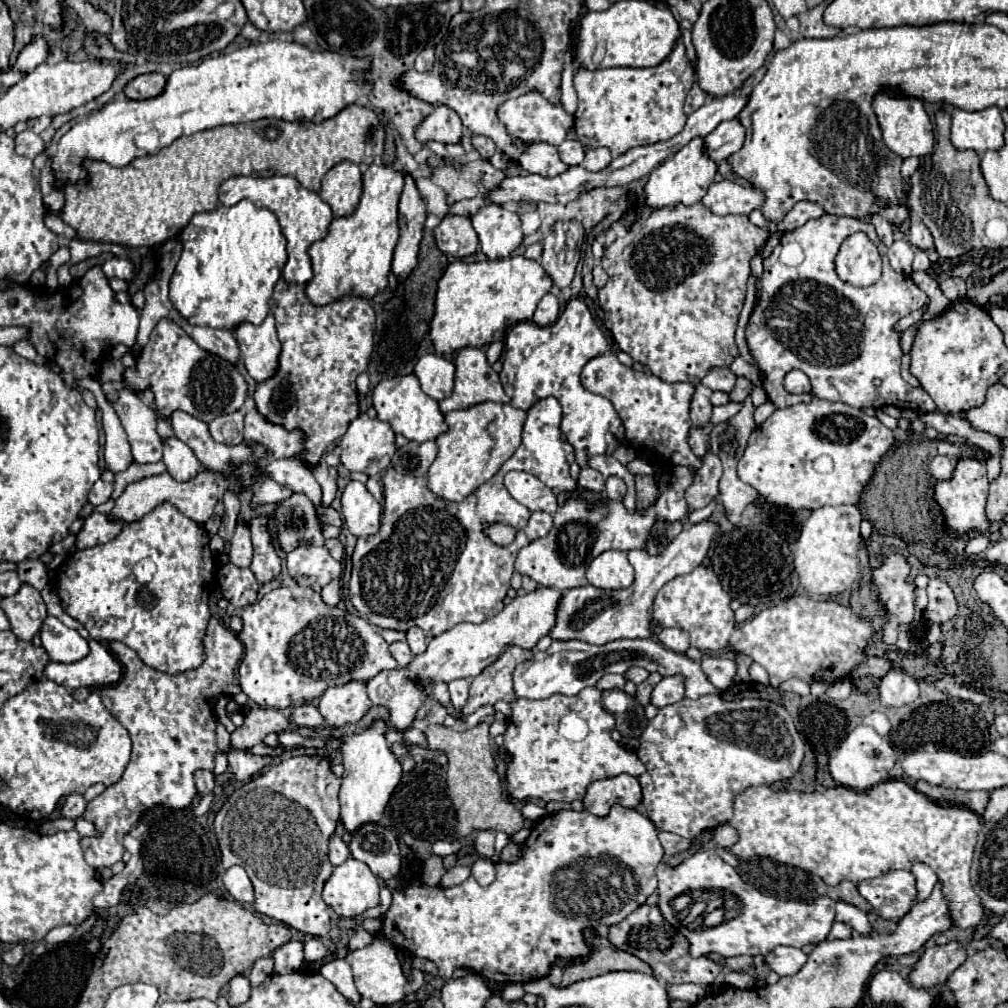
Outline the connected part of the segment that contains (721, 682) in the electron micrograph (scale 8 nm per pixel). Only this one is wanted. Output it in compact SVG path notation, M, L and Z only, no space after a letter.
M704 657L702 659L702 669L706 675L710 675L710 683L718 691L726 691L728 687L734 685L734 675L736 675L736 661L726 659L726 657Z

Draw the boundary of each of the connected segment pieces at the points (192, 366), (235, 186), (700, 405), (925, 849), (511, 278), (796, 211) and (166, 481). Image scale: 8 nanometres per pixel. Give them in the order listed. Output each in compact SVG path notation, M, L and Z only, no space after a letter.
M162 319L154 327L136 365L126 367L120 381L102 383L108 403L114 403L122 389L134 393L150 389L154 393L154 411L162 419L168 419L174 411L186 411L204 423L210 423L224 413L238 411L246 399L246 381L240 371L226 359L198 347L184 329L170 319Z
M274 175L274 177L230 177L220 185L220 203L236 205L242 199L250 199L254 205L262 205L270 209L282 227L282 233L288 241L288 261L282 269L282 277L288 283L308 283L312 279L312 259L308 255L308 247L326 235L326 229L332 221L332 209L326 201L320 199L318 193L304 189L294 177Z
M702 383L696 385L696 393L690 403L690 417L694 421L692 425L706 425L710 421L710 415L712 415L710 395L712 395L712 391L708 387L704 387Z
M904 781L880 783L864 793L854 793L848 787L832 787L824 793L802 793L772 791L766 785L752 785L734 797L732 807L734 815L728 825L736 829L738 841L730 847L730 851L736 857L770 857L774 861L800 867L820 877L826 885L838 885L842 879L858 883L884 875L890 869L910 869L912 861L918 859L930 865L936 871L938 879L944 883L944 895L950 901L950 913L954 917L956 927L976 927L984 917L984 909L980 907L980 899L974 893L968 877L976 835L982 827L980 817L974 815L974 811L968 811L964 807L938 805Z
M524 255L512 259L464 263L452 261L436 291L436 311L430 323L430 339L438 353L452 353L462 347L482 347L504 341L506 331L520 321L532 321L538 301L552 289L552 279L542 265Z
M800 201L794 205L794 209L778 223L778 231L790 231L794 227L800 227L802 223L810 221L810 219L818 219L824 215L824 209L818 203L812 201Z
M238 467L238 471L242 471L242 483L234 483L232 479L226 479L224 475L214 475L214 471L202 471L198 473L194 479L186 481L186 483L178 483L174 477L170 477L168 473L156 475L156 477L146 477L142 481L130 483L124 493L116 499L114 509L108 513L108 517L112 521L124 521L124 523L136 523L140 521L144 515L148 515L156 505L160 503L172 503L174 507L178 507L186 517L194 519L196 523L206 523L212 515L214 515L214 505L222 499L226 489L232 491L240 491L244 487L252 487L254 481L258 481L260 477L254 473L254 467Z

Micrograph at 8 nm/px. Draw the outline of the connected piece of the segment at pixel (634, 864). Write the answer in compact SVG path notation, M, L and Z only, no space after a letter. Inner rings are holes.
M614 805L610 809L610 815L606 819L602 817L596 817L596 815L590 815L588 811L560 811L560 813L554 813L554 815L546 815L534 829L532 833L528 835L526 843L524 843L524 853L522 853L522 859L518 859L516 863L502 863L498 861L496 863L496 881L488 887L480 887L476 883L474 877L468 877L464 883L456 885L456 887L440 887L440 885L426 885L418 875L420 875L420 865L418 863L408 863L404 865L404 871L392 879L386 879L386 881L380 881L380 887L388 887L392 891L392 905L390 909L386 911L386 915L382 917L382 935L398 949L406 949L408 953L416 955L416 957L424 957L424 959L430 959L436 963L438 967L438 975L442 979L450 979L452 973L456 969L470 969L486 979L498 979L502 977L502 983L526 983L526 981L532 981L532 979L538 979L538 977L544 977L548 975L548 969L550 965L562 957L562 959L580 959L580 957L586 957L588 955L588 947L584 943L584 937L582 937L582 931L586 927L596 927L596 923L602 923L602 925L614 925L614 923L620 923L626 915L630 915L636 907L640 907L646 897L656 889L658 881L656 881L656 867L658 863L662 861L664 857L664 851L662 851L662 845L658 841L658 835L656 835L656 827L654 823L650 823L648 817L640 815L636 809L626 809L626 807L618 807ZM406 873L410 873L412 877L408 879Z

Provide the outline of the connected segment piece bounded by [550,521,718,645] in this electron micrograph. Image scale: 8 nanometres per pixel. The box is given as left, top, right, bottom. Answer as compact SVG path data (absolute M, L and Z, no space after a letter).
M710 521L696 523L684 529L662 553L650 555L648 551L630 551L630 559L634 559L636 579L628 589L606 591L594 585L584 585L578 589L568 589L562 593L558 611L556 611L556 625L550 631L554 641L570 641L580 639L592 645L604 645L616 639L648 639L652 637L650 629L650 609L654 605L656 591L670 579L690 573L698 563L704 561L710 539L716 533L716 525Z

